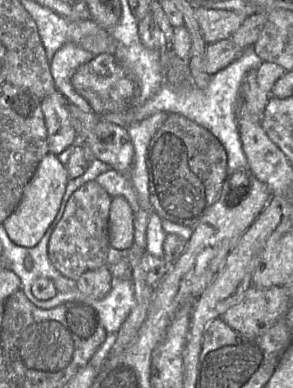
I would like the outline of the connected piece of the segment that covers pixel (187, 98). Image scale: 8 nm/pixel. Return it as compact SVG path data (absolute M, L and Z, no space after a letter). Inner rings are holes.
M253 47L246 48L234 62L211 76L206 88L200 89L193 85L192 90L175 90L164 84L145 103L127 110L130 112L130 125L127 127L127 133L134 147L133 164L128 178L136 190L139 205L143 210L149 214L154 211L149 198L147 148L151 138L169 114L178 114L195 122L209 131L222 144L227 155L226 178L236 170L249 168L240 139L236 107L241 97L244 77L249 71L257 70L262 63L263 61L254 52Z

